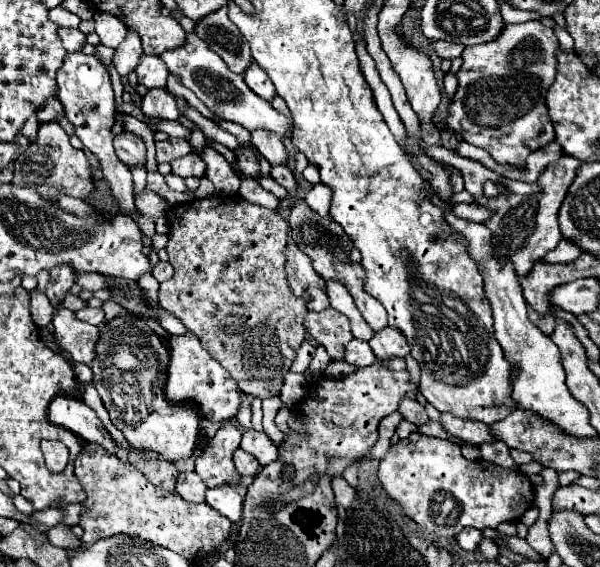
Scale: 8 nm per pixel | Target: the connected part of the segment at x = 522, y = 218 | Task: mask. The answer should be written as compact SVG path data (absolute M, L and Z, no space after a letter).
M570 155L560 157L558 161L550 163L544 173L538 177L538 185L542 187L542 193L538 195L498 195L498 197L476 197L480 205L486 205L492 211L492 217L486 223L490 227L494 239L494 255L506 263L510 259L514 263L514 269L520 277L526 277L534 263L542 263L544 255L558 245L562 239L560 227L558 227L558 207L562 205L562 199L566 197L566 191L570 183L574 181L574 173L582 165L580 159L574 159Z

